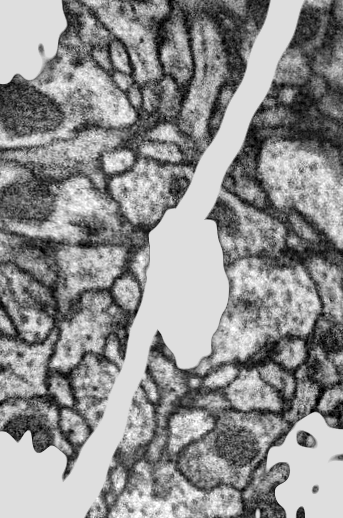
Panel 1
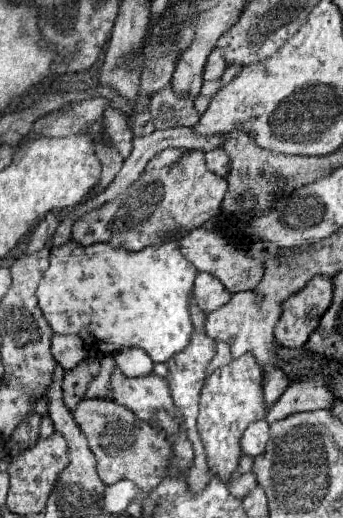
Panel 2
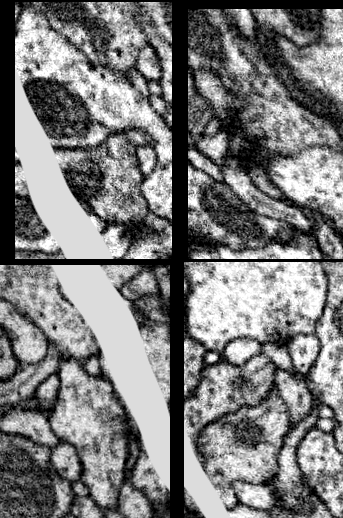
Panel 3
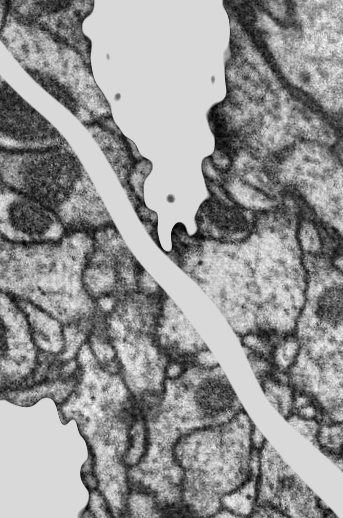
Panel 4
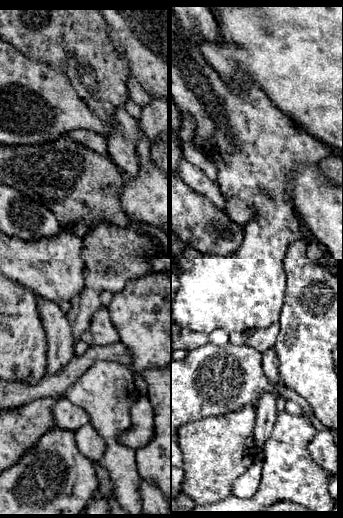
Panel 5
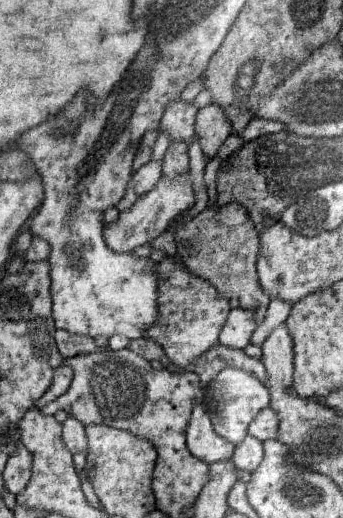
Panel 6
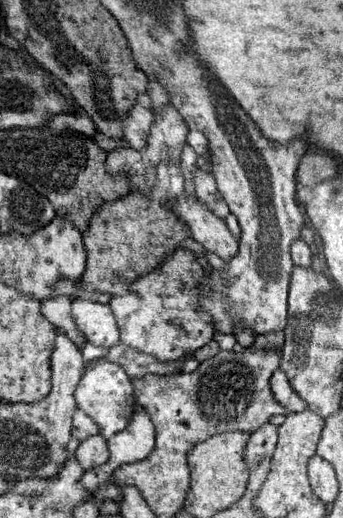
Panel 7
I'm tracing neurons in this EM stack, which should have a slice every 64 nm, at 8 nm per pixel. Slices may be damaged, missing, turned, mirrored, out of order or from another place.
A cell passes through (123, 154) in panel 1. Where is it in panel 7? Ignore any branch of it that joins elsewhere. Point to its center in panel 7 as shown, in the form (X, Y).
(136, 127)

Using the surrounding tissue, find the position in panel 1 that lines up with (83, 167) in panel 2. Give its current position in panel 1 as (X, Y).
(268, 172)

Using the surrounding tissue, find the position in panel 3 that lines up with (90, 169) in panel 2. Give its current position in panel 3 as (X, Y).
(275, 172)

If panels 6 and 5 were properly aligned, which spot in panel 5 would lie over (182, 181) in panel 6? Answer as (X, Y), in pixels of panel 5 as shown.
(158, 193)

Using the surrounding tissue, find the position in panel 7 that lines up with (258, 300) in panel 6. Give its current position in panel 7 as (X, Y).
(82, 302)

